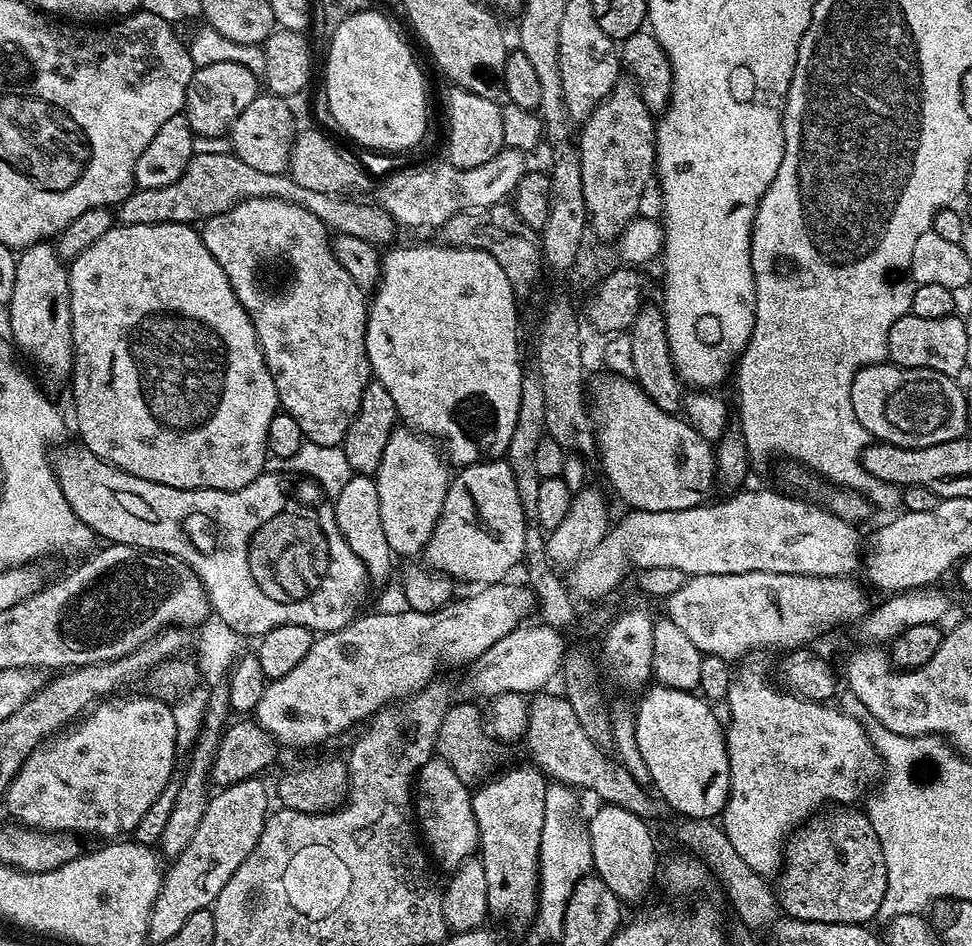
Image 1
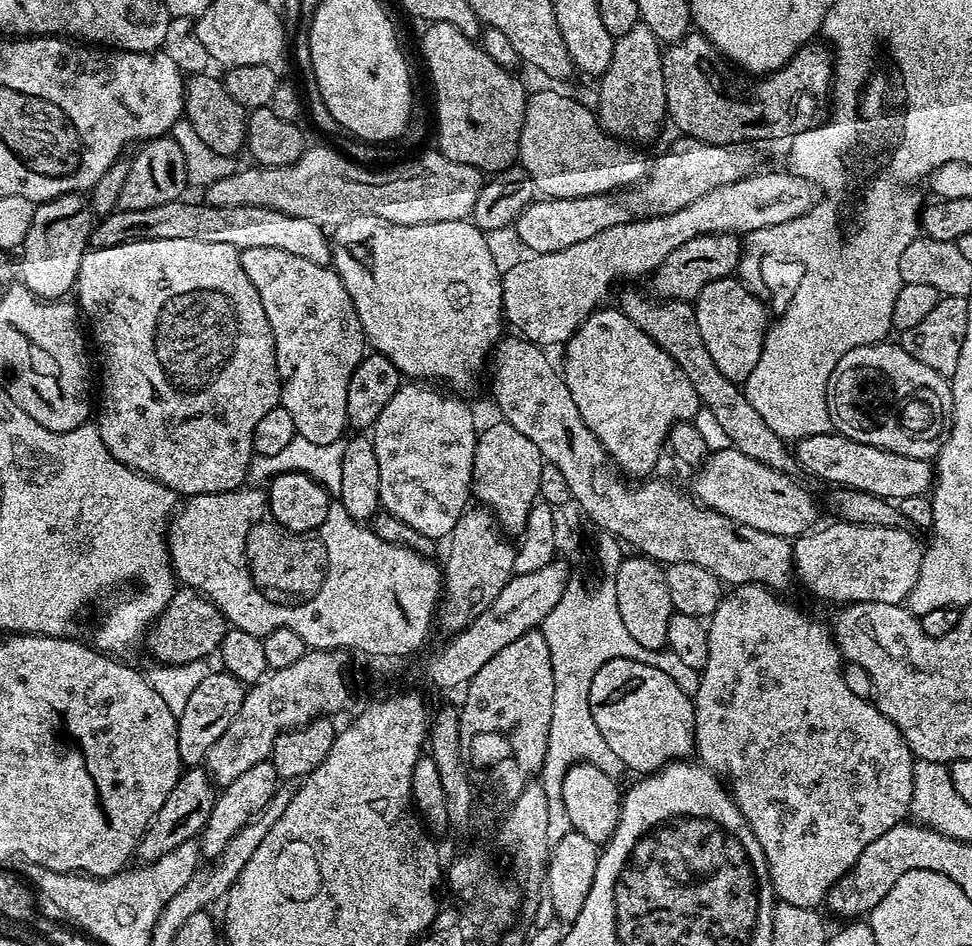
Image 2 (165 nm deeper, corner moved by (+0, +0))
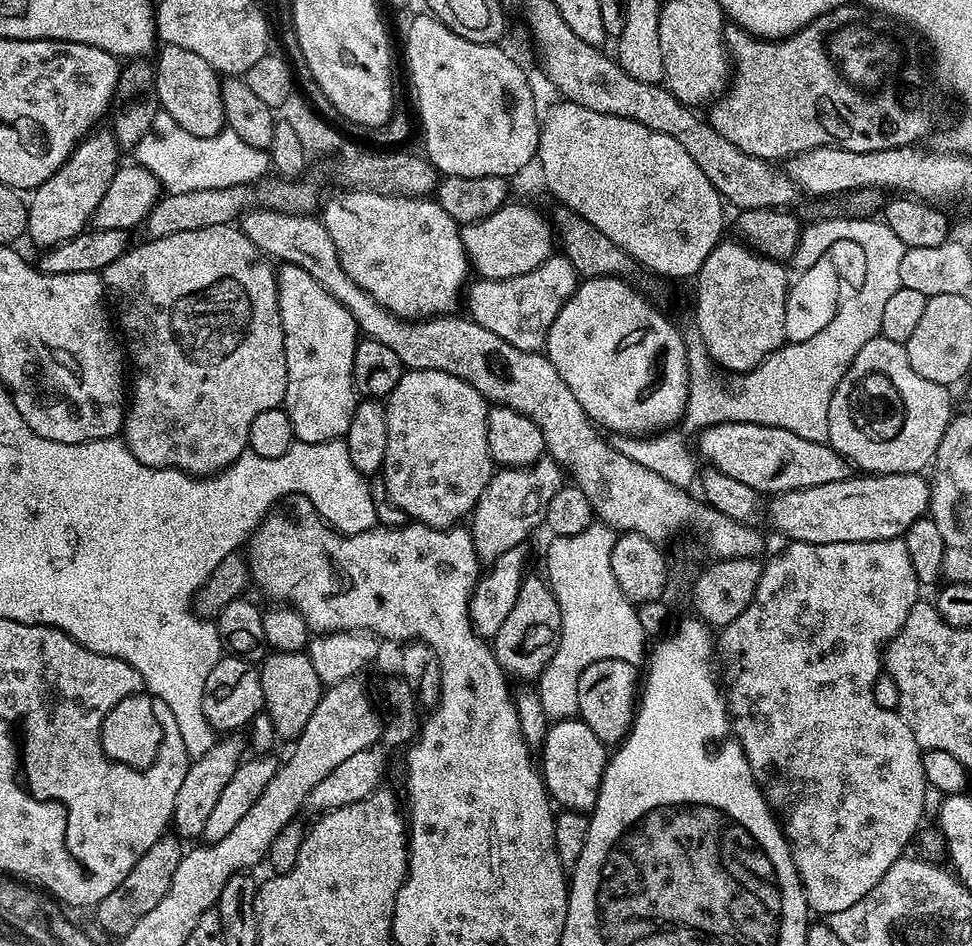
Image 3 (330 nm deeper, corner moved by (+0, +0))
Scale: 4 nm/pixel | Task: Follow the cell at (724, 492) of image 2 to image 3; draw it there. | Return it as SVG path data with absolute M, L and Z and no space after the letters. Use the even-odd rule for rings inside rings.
M921 473L852 474L846 480L826 482L826 486L795 488L773 495L767 501L766 516L792 542L870 542L903 537L909 526L925 519L931 503L932 489Z

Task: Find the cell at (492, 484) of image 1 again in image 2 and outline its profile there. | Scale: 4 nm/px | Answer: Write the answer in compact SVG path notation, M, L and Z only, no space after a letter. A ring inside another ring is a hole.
M507 422L499 423L490 425L485 432L483 429L477 435L472 487L475 499L480 499L477 501L495 516L505 533L520 534L530 510L538 503L542 466L546 461L538 446L534 446L526 434L514 430L514 426Z

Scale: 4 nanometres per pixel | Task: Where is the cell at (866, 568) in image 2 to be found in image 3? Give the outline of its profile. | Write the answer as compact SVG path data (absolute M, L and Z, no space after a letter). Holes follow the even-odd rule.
M900 538L829 544L788 542L785 545L769 564L763 565L758 590L750 606L746 606L746 610L742 610L742 614L738 614L738 618L734 618L734 622L730 622L719 633L718 656L724 659L724 672L728 675L726 699L734 717L735 739L740 741L756 783L764 791L769 806L783 827L800 882L804 886L809 909L813 913L821 912L821 917L827 918L854 906L854 902L866 898L870 890L877 888L890 866L894 866L894 862L905 855L904 847L911 840L913 843L914 837L922 828L920 819L924 816L924 799L930 795L922 770L922 750L914 734L910 734L910 726L906 726L899 711L886 710L874 700L874 682L882 674L882 653L900 633L910 610L916 604L918 585L910 554Z

